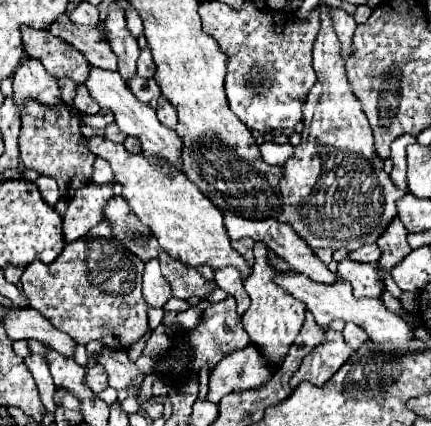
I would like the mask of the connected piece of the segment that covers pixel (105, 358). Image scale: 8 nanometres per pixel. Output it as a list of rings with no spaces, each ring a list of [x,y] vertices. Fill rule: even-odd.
[[[101,348],[99,354],[95,354],[95,360],[99,366],[105,368],[109,386],[115,390],[127,388],[131,384],[141,386],[143,372],[137,370],[135,364],[131,364],[125,350],[113,350],[113,348]]]

